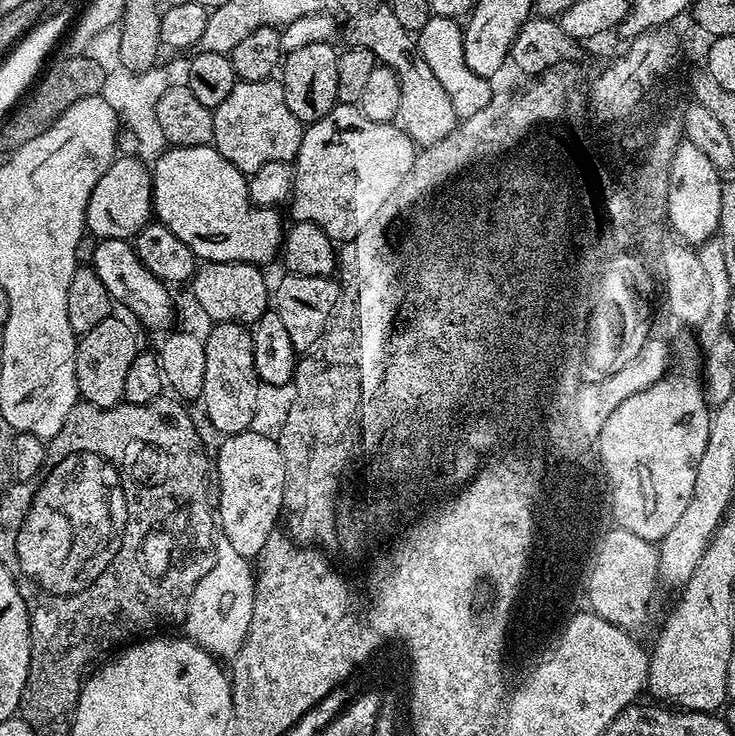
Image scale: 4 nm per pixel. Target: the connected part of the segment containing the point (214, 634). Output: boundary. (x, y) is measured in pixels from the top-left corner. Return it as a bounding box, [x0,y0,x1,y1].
[182,534,256,658]

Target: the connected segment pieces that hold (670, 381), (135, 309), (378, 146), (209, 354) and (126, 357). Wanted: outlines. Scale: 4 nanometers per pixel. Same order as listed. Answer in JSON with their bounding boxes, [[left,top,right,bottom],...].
[[598,342,712,542],[90,240,174,329],[290,103,417,242],[199,320,262,437],[76,314,138,408]]

